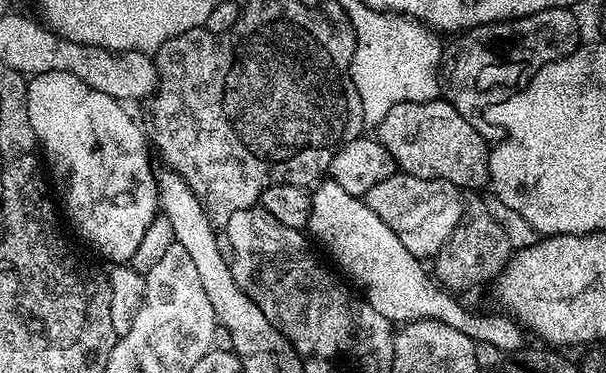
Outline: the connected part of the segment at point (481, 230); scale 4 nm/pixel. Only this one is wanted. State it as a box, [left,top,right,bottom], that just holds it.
[432,193,511,293]

